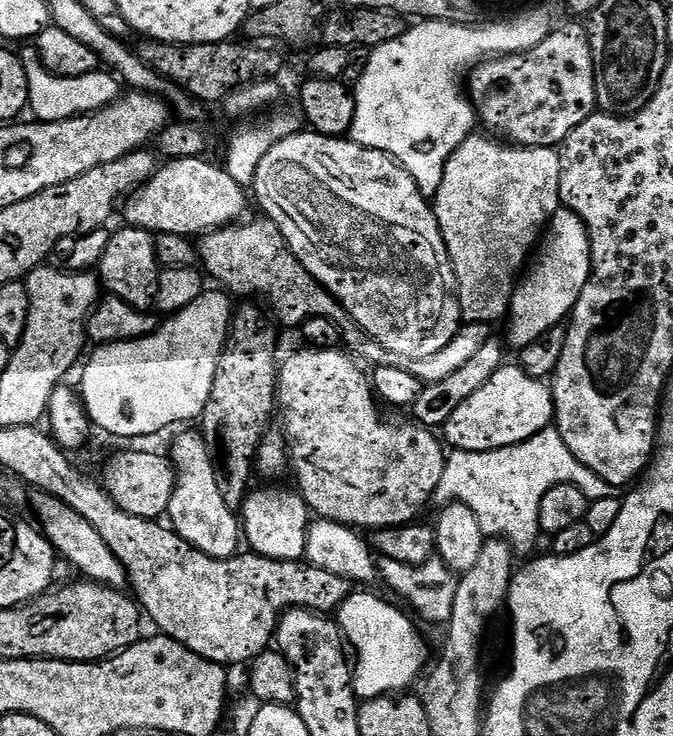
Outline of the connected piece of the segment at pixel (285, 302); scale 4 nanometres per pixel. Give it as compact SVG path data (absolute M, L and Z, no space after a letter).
M267 218L259 219L249 224L229 224L227 228L207 233L198 244L198 260L202 268L204 264L203 271L209 277L212 275L214 279L220 280L219 287L233 297L244 296L240 298L255 298L263 302L283 327L285 324L296 330L310 319L328 319L340 332L343 347L361 361L369 360L372 366L397 363L397 356L364 332L355 318L312 277L310 270L298 262L286 238L280 233L279 226Z

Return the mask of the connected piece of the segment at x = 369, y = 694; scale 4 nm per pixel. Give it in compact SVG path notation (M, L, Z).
M356 590L339 608L338 623L354 653L352 687L356 689L361 701L372 700L375 696L400 694L411 689L408 687L423 670L428 652L410 617L403 616L394 605L371 596L368 590Z

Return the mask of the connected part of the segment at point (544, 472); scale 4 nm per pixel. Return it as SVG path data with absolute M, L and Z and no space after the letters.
M552 426L514 446L489 452L452 450L447 454L448 461L440 468L435 503L443 506L459 502L470 506L485 537L503 538L517 553L528 552L536 544L536 536L540 532L538 506L542 506L546 490L559 484L573 484L588 495L589 501L610 498L618 492L617 485L607 484L578 462L578 458L570 454L570 446L566 446L562 434Z

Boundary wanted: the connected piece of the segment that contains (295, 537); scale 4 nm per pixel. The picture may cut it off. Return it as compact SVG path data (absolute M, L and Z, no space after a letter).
M284 488L249 491L242 505L242 536L255 555L271 560L299 560L304 556L304 547L308 541L310 509L299 491L291 491L287 492Z

